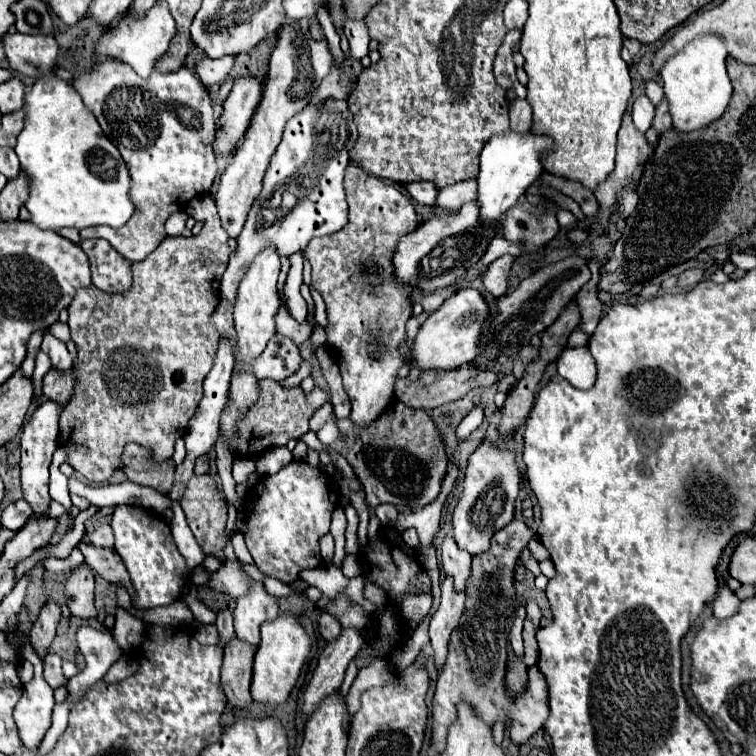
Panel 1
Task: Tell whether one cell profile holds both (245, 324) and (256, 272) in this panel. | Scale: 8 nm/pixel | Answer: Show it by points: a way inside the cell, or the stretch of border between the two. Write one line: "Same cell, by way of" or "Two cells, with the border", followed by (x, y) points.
Same cell, by way of (254, 298)

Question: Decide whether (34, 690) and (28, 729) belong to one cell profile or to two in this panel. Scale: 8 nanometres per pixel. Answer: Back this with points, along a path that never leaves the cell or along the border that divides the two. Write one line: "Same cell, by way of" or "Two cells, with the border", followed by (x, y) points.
Same cell, by way of (31, 710)

